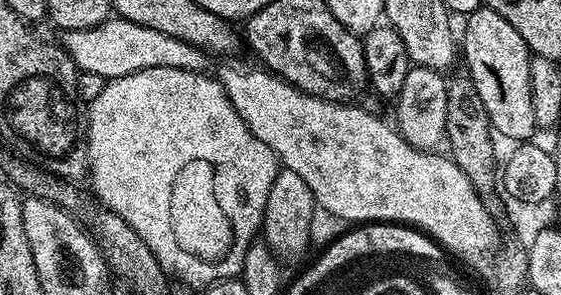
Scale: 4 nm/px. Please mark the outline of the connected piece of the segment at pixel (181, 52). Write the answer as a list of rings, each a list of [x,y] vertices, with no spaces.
[[[111,16],[102,24],[84,30],[70,31],[63,35],[63,47],[81,73],[96,73],[106,79],[124,77],[142,69],[170,68],[187,72],[202,72],[210,62],[209,55],[163,31],[140,26],[130,19]]]

